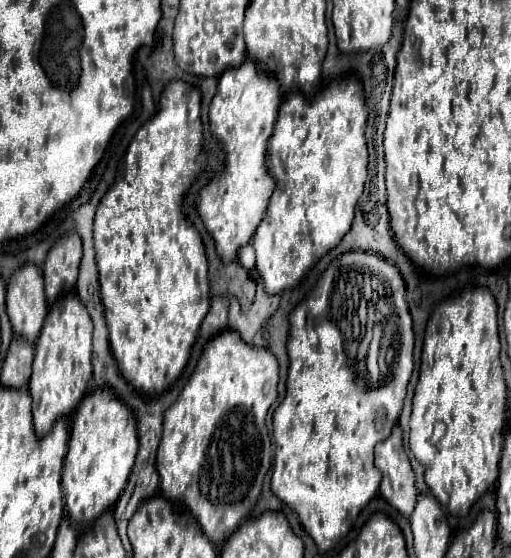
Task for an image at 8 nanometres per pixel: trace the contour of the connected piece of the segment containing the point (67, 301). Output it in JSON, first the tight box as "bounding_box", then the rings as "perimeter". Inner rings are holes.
{"bounding_box":[28,293,92,437],"perimeter":[[[74,293],[64,295],[54,301],[50,307],[40,337],[34,347],[34,363],[32,377],[28,383],[28,391],[32,395],[32,415],[34,429],[40,437],[44,437],[52,423],[58,417],[68,417],[80,405],[84,395],[88,393],[92,379],[92,321],[86,307]]]}

